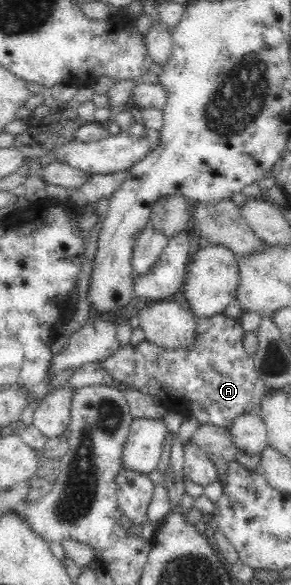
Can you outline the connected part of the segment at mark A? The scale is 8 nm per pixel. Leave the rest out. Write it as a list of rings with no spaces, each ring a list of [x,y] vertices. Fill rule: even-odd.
[[[224,313],[203,319],[197,317],[198,336],[196,344],[189,349],[165,350],[148,341],[137,346],[123,344],[110,358],[101,361],[99,367],[114,381],[135,389],[144,395],[153,397],[156,402],[165,406],[168,411],[183,413],[197,418],[200,424],[211,424],[229,429],[239,415],[256,412],[263,396],[270,391],[255,373],[254,360],[245,351],[243,336],[245,332],[239,319],[227,317]]]

